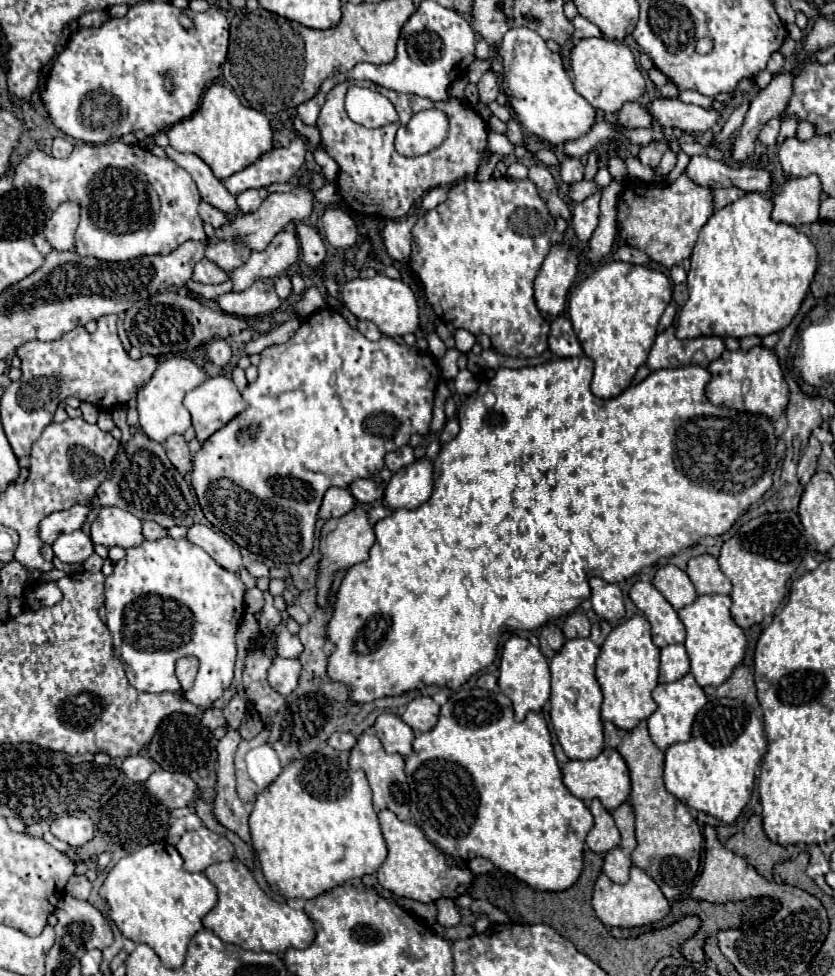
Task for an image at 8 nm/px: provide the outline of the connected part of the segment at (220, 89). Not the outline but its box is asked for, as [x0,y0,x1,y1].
[168,82,274,180]

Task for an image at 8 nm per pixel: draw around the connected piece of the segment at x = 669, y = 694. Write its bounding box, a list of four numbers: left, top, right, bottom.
[648,674,706,750]

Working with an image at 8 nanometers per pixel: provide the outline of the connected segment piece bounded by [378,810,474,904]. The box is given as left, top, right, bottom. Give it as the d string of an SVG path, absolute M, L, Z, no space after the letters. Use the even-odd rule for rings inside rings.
M380 810L378 818L388 844L388 858L378 870L378 882L382 888L394 892L396 896L404 896L424 904L436 902L440 898L456 900L470 890L474 874L468 868L448 866L446 856L432 842L428 842L420 828L398 820L396 814L390 810Z

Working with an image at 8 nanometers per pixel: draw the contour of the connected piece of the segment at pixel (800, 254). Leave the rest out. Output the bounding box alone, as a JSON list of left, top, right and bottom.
[676,192,816,338]

